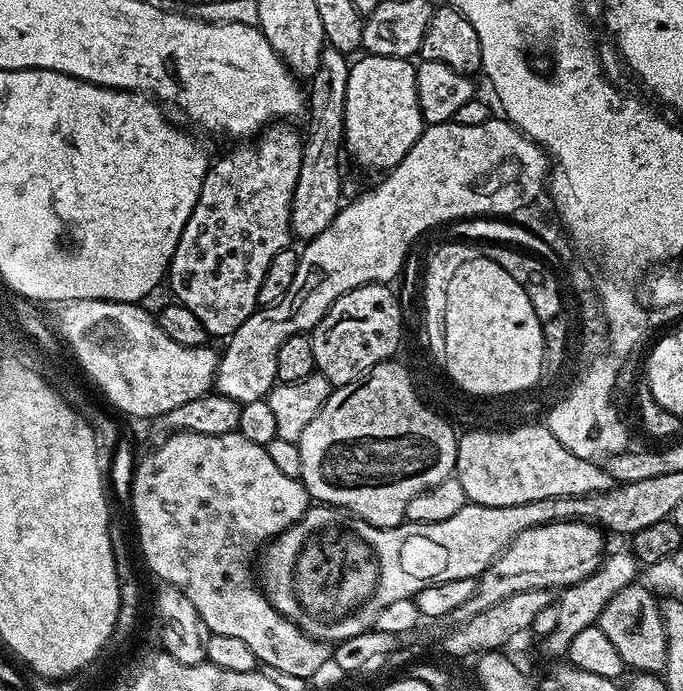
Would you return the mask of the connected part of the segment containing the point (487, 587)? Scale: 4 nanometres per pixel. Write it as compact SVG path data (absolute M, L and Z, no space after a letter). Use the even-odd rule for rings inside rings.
M560 520L527 528L477 577L474 594L462 606L445 616L445 625L456 627L462 622L470 621L474 614L480 614L482 610L494 606L502 597L509 597L522 590L563 590L576 585L599 568L606 552L603 535L605 533L599 525L582 520Z

